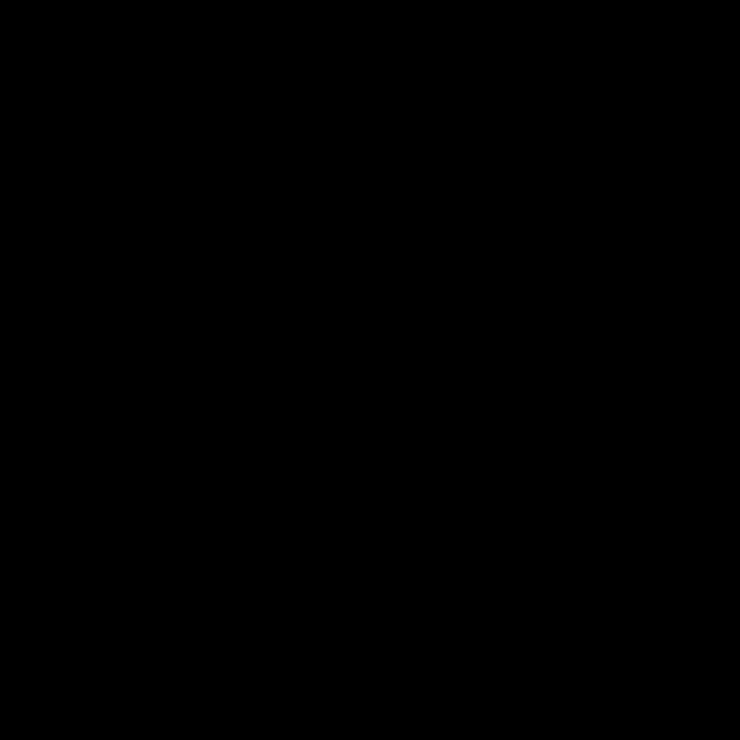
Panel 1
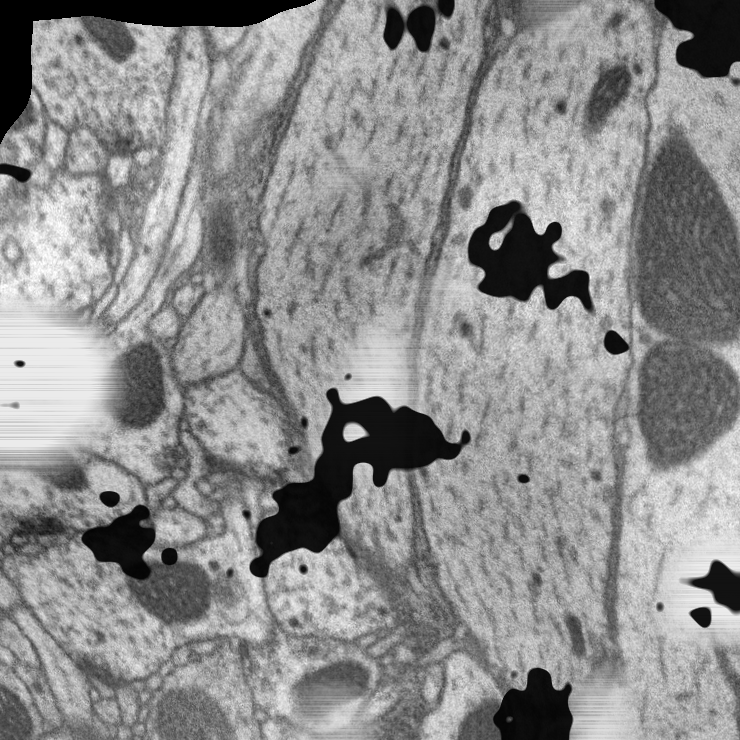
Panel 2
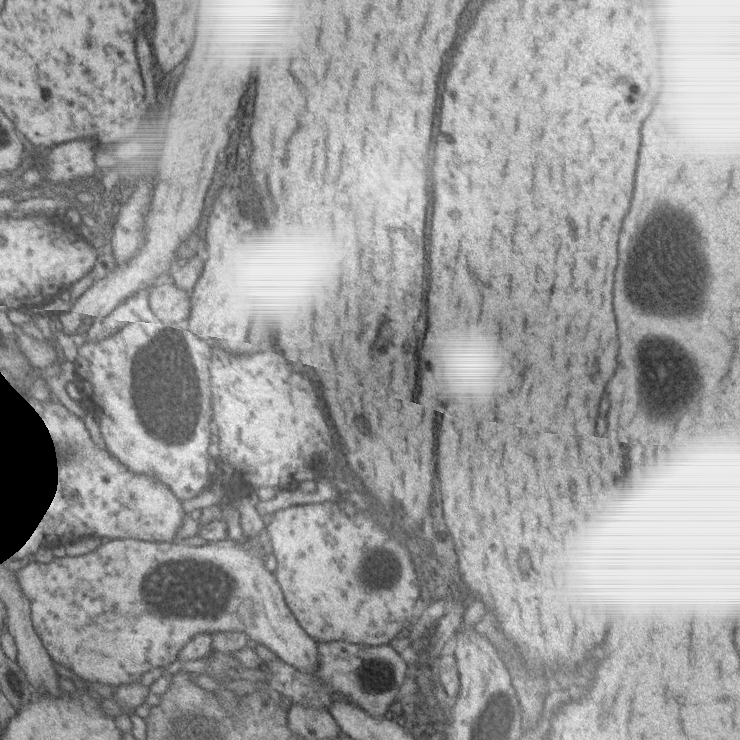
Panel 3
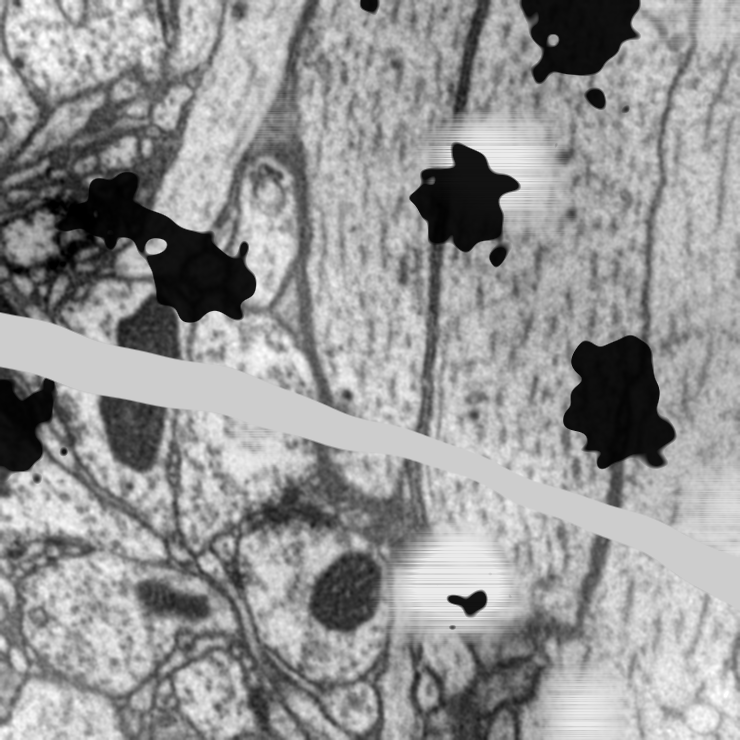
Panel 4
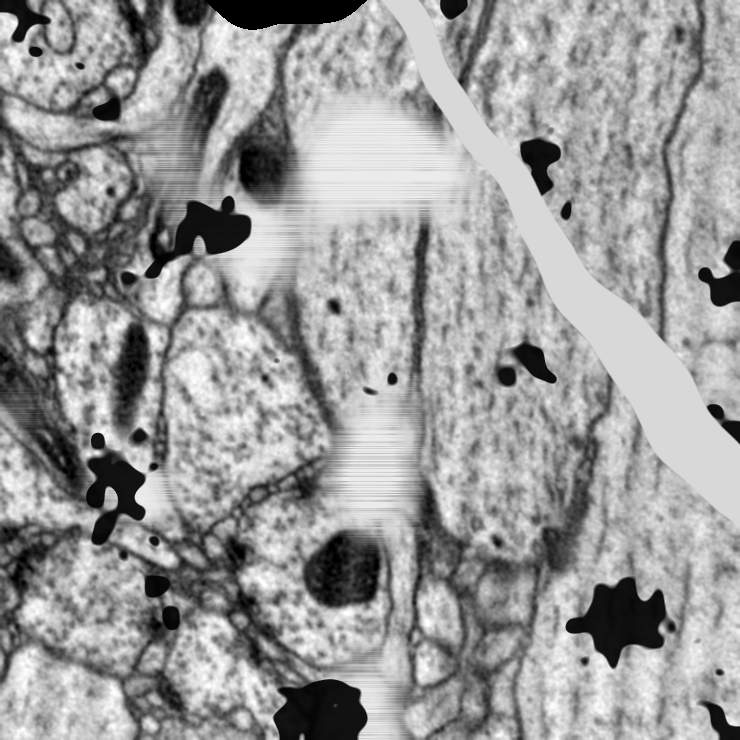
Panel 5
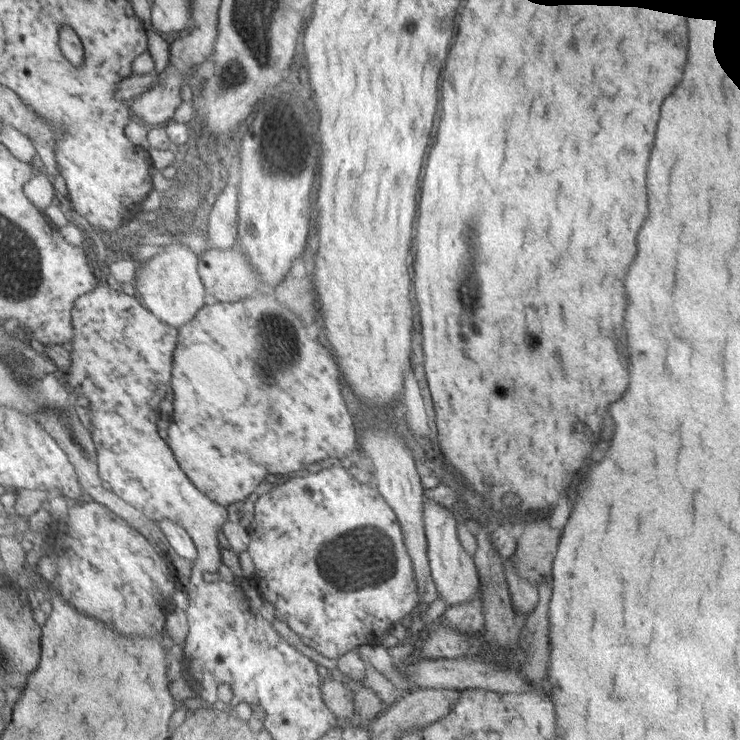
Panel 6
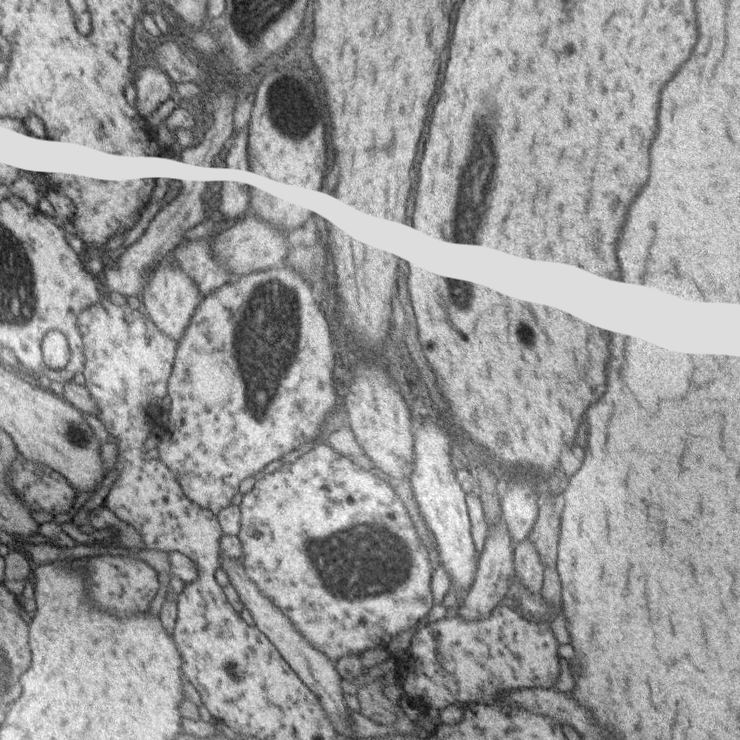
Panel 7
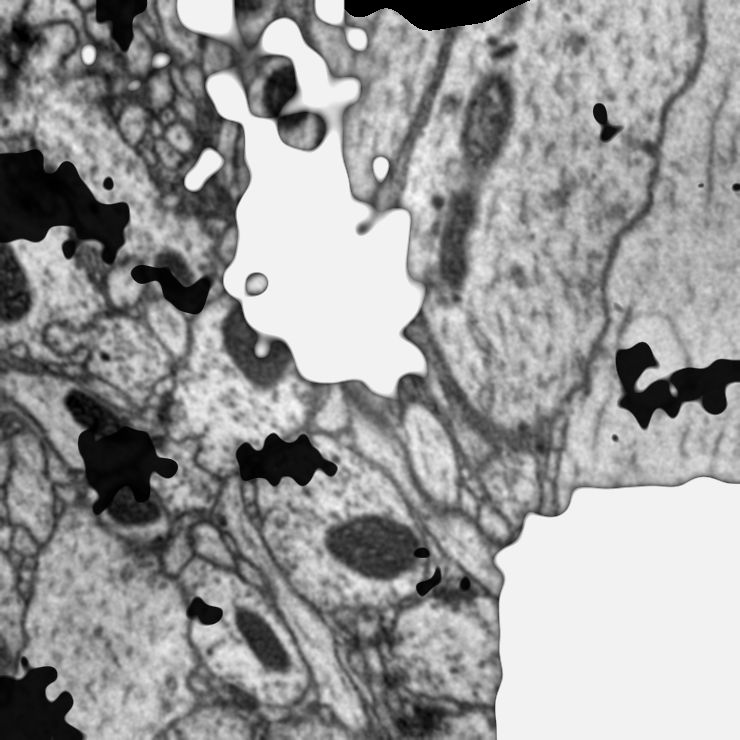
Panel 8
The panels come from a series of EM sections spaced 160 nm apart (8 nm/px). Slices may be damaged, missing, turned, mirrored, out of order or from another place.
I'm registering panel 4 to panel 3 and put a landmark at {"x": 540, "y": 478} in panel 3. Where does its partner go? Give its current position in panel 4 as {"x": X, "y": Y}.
{"x": 535, "y": 470}

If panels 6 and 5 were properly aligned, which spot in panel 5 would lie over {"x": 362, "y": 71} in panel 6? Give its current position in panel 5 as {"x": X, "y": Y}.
{"x": 349, "y": 88}

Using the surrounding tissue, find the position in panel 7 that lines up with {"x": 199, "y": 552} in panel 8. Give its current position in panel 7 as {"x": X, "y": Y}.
{"x": 192, "y": 581}

